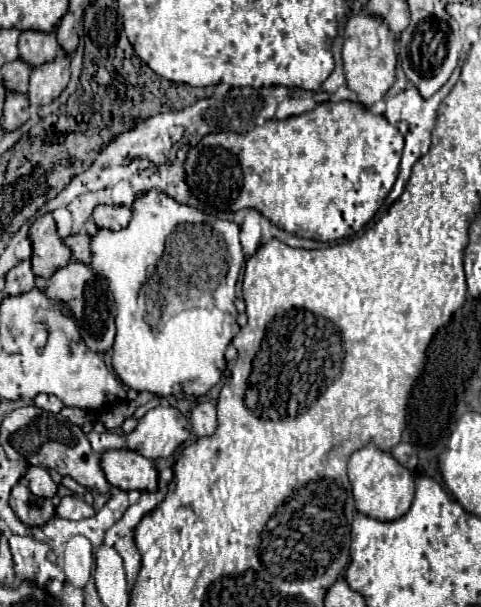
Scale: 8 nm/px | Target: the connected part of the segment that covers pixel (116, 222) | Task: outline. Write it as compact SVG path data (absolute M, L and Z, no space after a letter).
M98 205L92 213L98 229L120 231L130 223L130 207L114 207L114 205Z

